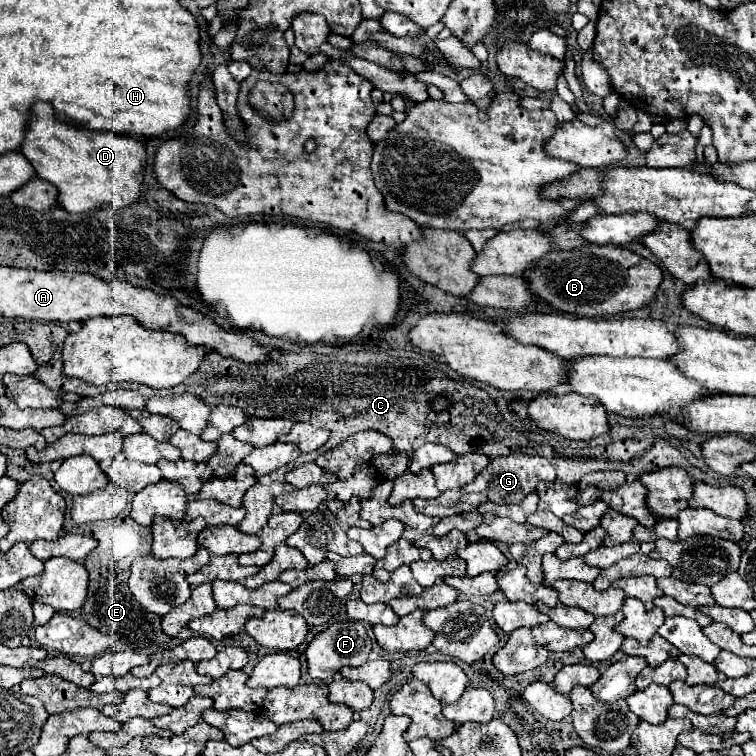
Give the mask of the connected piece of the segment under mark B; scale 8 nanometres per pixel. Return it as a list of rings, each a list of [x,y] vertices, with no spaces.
[[[586,244],[578,250],[552,250],[526,274],[530,290],[562,312],[598,318],[640,310],[656,300],[664,280],[662,268],[620,246]]]

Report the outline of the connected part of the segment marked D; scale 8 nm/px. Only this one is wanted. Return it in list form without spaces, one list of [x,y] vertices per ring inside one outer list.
[[[38,102],[32,108],[32,122],[20,152],[30,160],[40,178],[52,182],[60,190],[58,202],[68,212],[86,214],[100,206],[120,210],[140,202],[146,150],[138,138],[68,126],[54,118],[54,110],[48,102]]]

